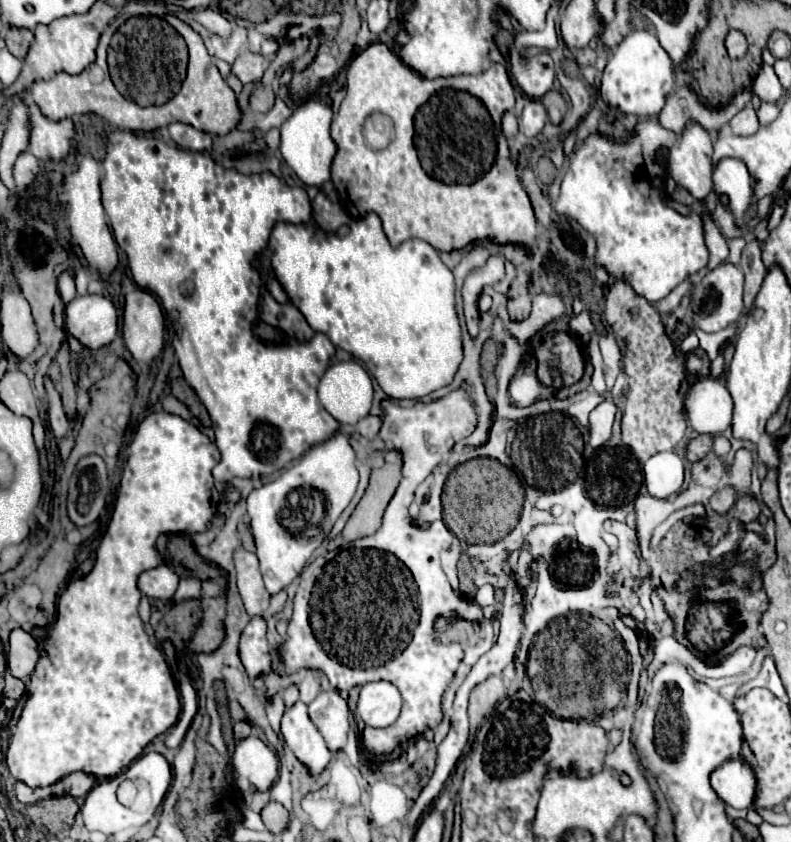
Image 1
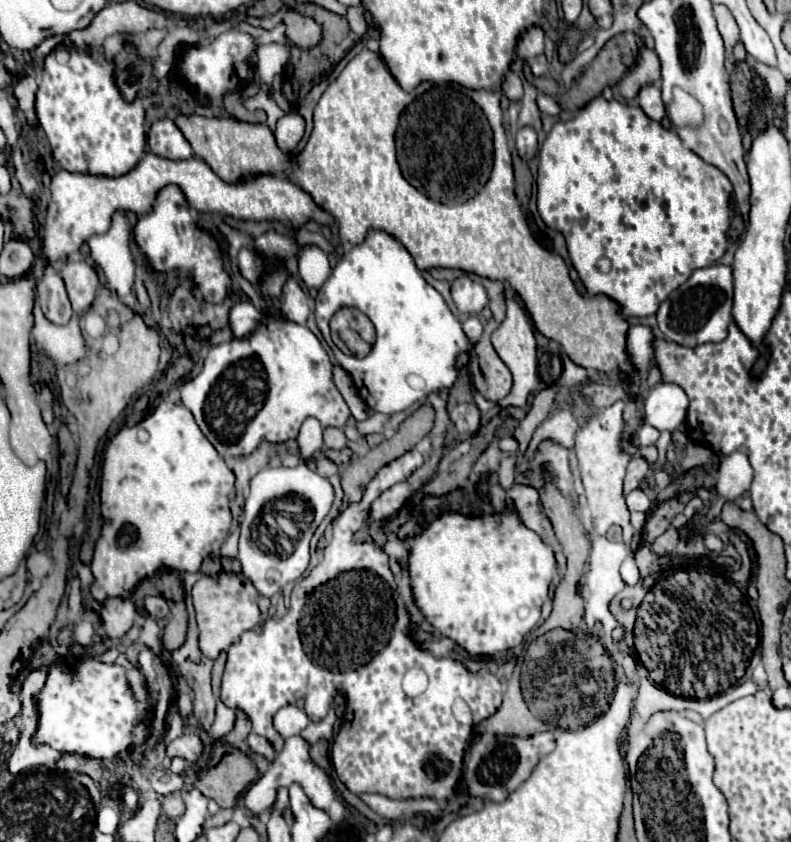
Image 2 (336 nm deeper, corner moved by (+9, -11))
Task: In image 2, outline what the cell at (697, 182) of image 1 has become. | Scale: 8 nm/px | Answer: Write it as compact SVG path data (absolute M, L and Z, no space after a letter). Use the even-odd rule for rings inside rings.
M646 84L640 88L638 96L638 106L644 110L644 114L652 120L662 120L662 116L666 114L666 108L664 108L664 102L662 102L662 96L660 96L660 88L656 84Z

